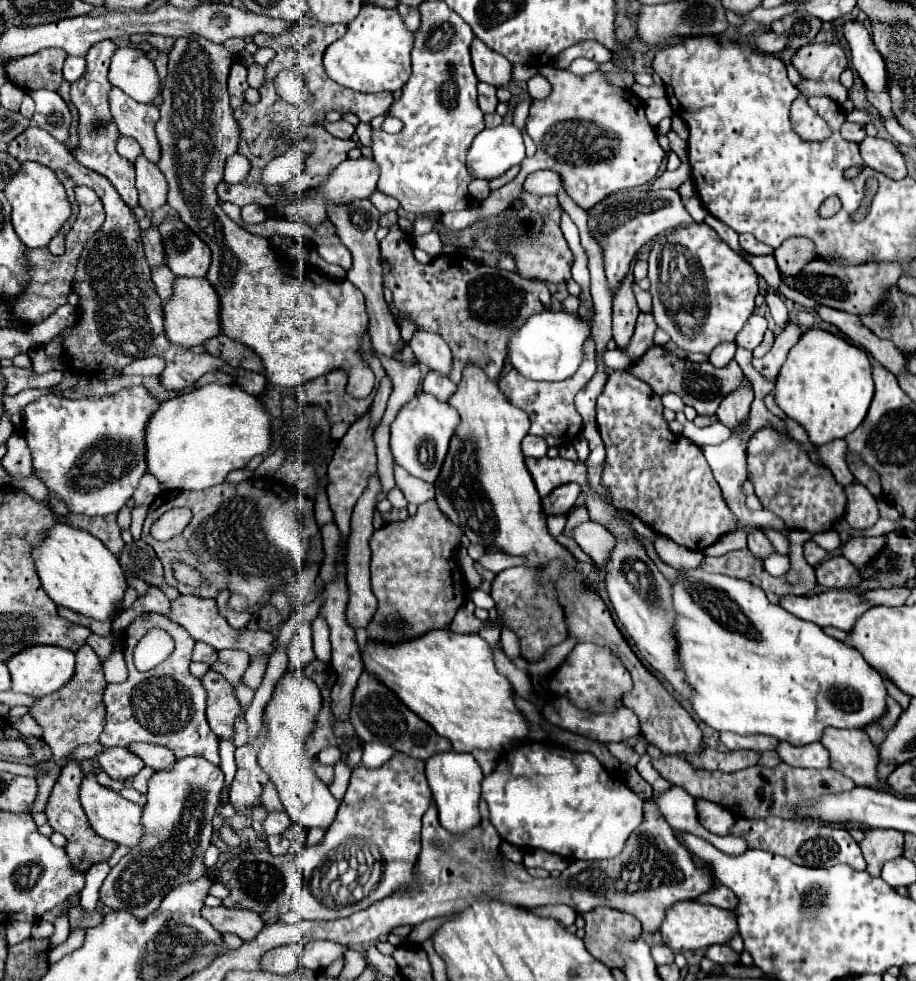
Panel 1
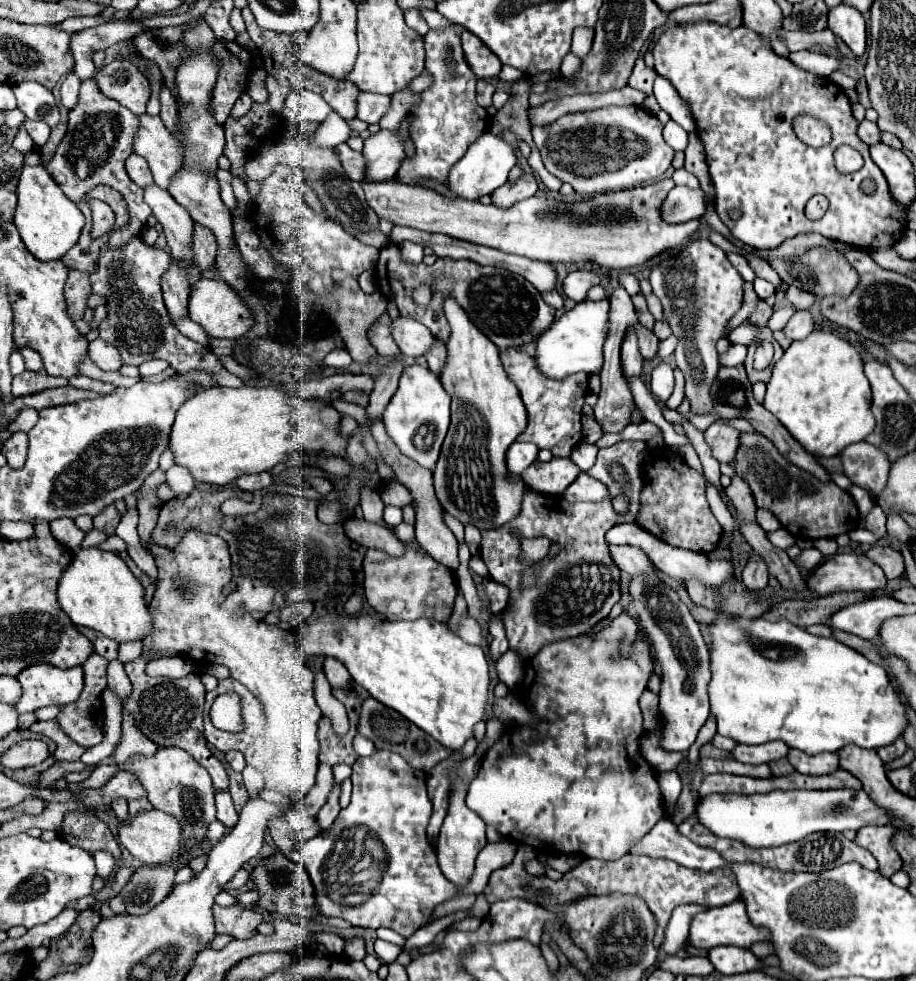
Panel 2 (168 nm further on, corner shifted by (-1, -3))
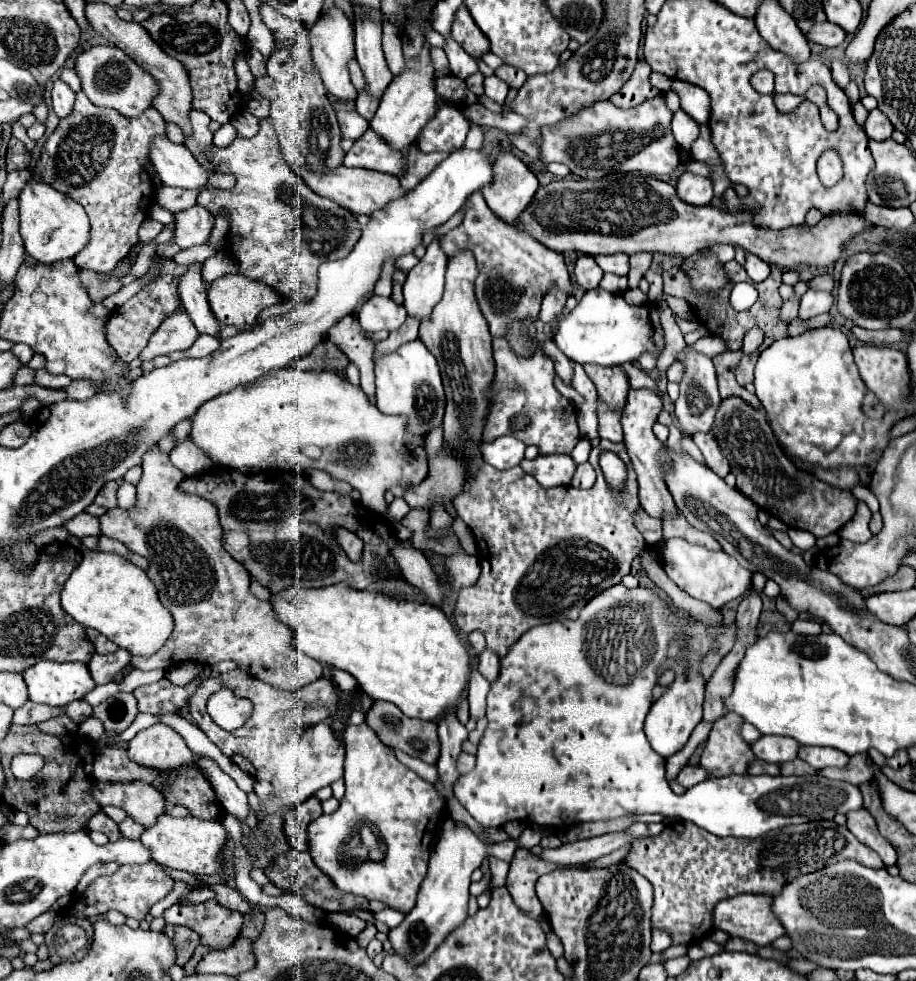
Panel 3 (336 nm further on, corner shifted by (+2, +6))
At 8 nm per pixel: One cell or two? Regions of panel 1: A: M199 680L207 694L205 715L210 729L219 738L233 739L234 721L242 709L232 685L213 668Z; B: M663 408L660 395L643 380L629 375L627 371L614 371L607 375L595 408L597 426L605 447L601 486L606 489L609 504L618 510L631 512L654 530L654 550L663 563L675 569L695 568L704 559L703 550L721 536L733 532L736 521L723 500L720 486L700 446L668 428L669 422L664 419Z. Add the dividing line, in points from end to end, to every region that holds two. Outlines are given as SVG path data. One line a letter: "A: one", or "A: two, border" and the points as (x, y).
A: one
B: two, border (656, 533), (666, 535), (689, 549), (702, 551)

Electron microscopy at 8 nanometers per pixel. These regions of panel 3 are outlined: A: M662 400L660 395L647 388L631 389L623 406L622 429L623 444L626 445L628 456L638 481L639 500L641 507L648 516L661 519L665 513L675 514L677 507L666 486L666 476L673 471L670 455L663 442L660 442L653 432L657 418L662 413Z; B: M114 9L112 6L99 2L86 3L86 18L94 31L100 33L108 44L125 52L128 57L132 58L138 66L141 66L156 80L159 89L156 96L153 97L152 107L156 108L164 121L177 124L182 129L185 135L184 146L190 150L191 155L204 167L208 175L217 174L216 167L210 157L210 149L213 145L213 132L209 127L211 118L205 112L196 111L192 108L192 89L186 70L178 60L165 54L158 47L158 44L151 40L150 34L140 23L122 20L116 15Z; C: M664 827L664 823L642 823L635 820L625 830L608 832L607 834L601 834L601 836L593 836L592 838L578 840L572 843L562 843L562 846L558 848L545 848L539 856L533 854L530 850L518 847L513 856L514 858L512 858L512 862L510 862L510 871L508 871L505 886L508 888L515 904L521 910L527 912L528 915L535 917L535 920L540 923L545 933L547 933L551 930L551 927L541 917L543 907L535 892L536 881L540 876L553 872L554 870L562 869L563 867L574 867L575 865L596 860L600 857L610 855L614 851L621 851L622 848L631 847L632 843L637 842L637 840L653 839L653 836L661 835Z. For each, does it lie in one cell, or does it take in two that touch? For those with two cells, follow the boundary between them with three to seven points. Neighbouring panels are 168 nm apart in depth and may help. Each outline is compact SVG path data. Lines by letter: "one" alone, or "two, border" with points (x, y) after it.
A: one
B: two, border (193, 109), (188, 114), (190, 133), (185, 135)
C: two, border (538, 856), (551, 862), (563, 866)

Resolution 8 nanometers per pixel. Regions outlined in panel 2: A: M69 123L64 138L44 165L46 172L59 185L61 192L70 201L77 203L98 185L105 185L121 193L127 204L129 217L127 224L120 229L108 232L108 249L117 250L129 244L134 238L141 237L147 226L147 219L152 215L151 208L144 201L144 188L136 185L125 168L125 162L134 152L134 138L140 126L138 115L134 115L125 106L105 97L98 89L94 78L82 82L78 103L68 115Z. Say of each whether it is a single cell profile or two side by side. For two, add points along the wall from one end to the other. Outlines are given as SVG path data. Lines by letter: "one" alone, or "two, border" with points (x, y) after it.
A: one

